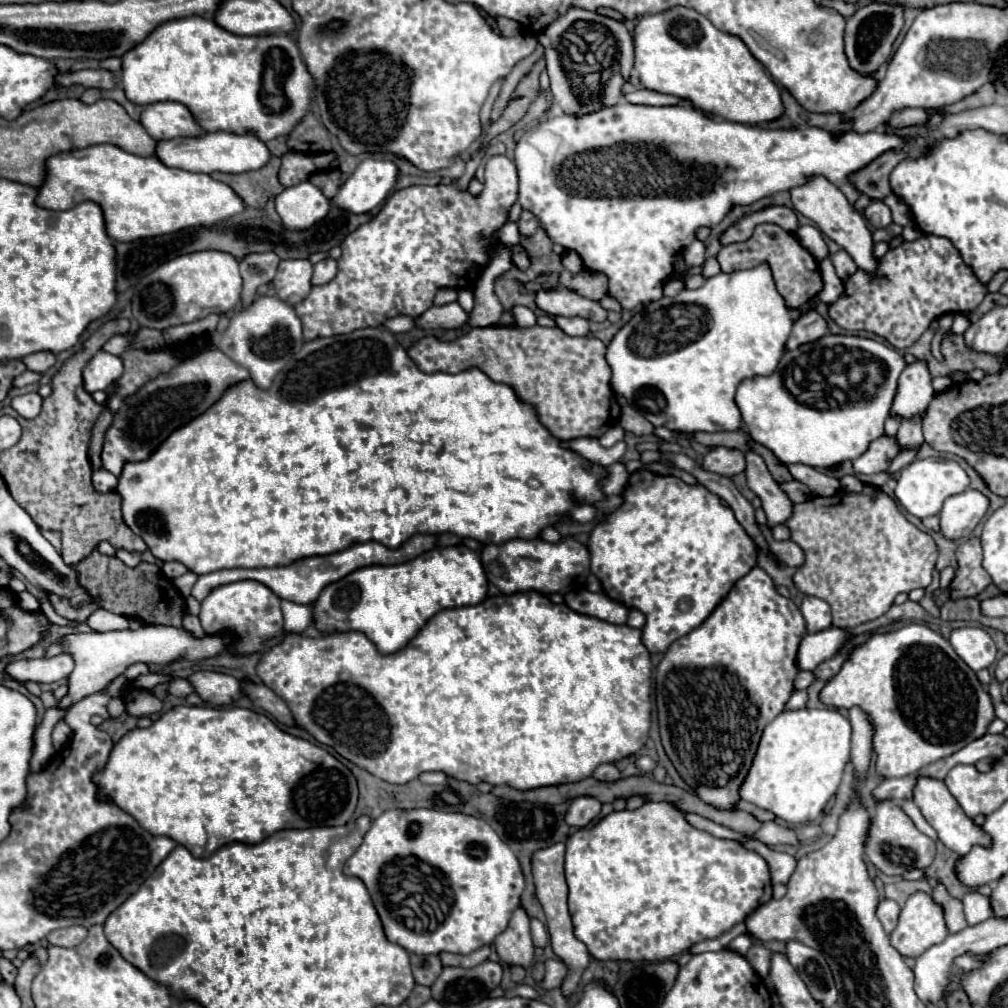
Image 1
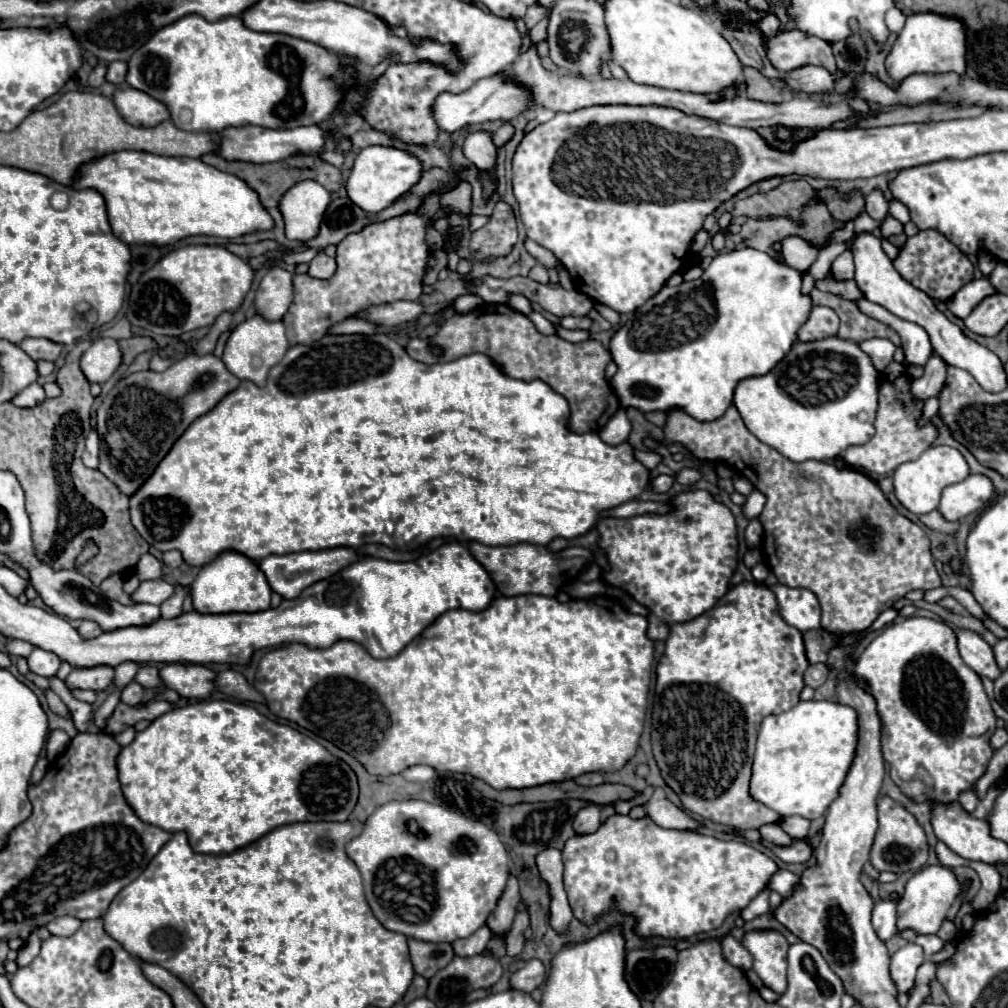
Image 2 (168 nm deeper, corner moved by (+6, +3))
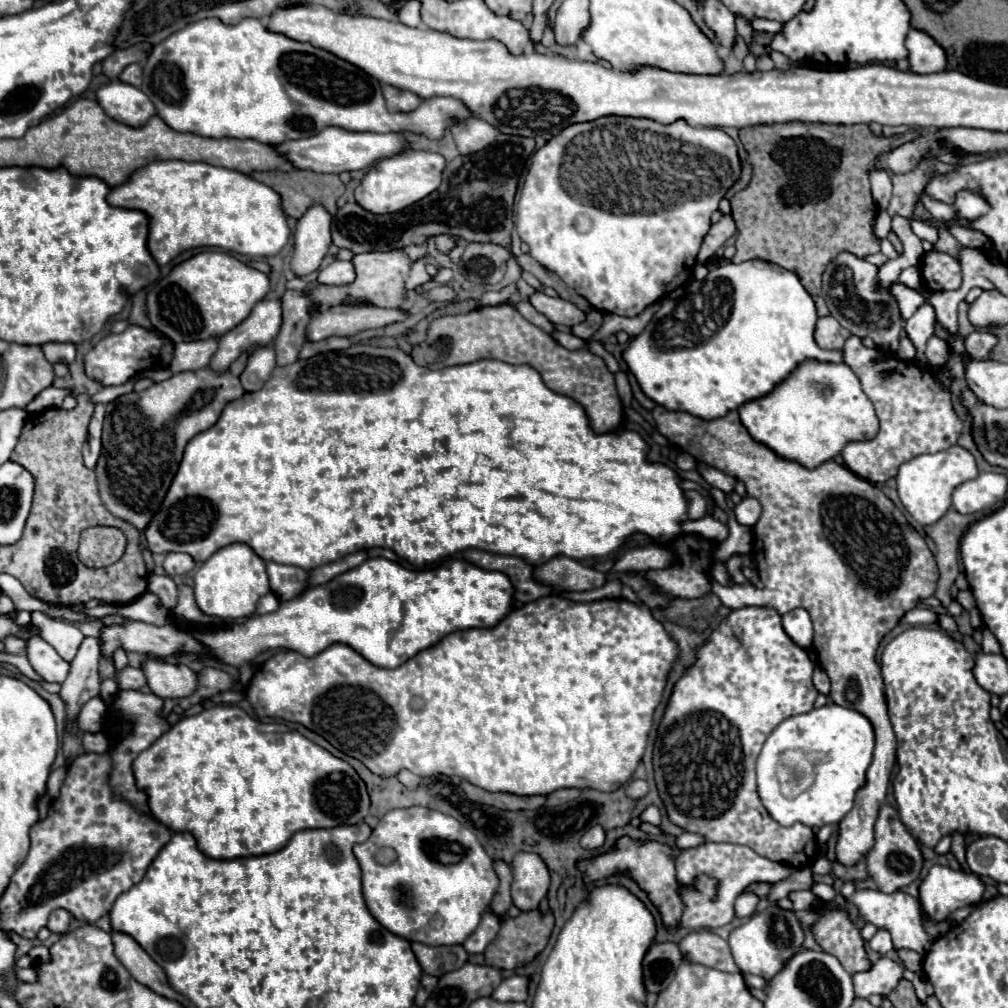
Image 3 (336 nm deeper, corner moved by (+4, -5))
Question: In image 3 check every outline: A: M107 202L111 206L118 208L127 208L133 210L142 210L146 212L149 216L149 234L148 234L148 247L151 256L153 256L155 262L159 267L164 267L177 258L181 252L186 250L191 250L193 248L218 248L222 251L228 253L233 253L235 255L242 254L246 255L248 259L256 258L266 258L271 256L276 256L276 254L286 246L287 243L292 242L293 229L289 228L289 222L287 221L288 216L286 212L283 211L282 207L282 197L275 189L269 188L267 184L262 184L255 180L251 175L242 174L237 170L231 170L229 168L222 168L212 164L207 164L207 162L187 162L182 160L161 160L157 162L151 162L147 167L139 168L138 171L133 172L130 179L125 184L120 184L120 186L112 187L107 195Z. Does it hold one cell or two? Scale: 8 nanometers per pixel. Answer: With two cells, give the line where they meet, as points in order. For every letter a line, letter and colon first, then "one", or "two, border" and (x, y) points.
A: one

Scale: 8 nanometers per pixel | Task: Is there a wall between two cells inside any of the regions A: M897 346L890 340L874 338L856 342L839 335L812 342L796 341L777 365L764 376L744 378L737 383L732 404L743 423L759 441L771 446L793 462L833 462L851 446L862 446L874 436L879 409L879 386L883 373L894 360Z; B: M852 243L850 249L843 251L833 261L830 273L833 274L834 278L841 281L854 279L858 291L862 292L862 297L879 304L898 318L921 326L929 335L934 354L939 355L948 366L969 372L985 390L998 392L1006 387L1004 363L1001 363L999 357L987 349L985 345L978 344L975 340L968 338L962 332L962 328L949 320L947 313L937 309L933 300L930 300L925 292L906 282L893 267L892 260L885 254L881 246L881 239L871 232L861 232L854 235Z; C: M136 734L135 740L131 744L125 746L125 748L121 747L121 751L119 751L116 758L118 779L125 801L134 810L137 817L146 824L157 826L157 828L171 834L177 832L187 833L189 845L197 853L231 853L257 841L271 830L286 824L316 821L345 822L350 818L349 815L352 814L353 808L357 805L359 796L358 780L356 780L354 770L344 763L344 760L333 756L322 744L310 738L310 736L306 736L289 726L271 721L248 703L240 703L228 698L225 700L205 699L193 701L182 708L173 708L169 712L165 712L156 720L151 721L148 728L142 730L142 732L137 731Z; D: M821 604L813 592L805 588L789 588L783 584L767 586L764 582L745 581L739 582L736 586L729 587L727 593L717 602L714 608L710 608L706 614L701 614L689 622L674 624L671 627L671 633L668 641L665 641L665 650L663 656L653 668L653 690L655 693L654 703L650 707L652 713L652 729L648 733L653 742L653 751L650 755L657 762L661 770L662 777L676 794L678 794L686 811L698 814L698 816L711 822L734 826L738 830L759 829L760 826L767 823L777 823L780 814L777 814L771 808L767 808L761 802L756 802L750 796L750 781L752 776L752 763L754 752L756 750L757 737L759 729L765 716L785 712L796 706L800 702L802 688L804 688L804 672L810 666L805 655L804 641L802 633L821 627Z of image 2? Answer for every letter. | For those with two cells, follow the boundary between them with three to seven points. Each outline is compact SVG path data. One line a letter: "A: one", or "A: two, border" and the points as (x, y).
A: two, border (860, 343), (859, 345), (869, 354), (874, 366), (882, 374)
B: two, border (850, 249), (853, 259), (854, 278)
C: one
D: two, border (771, 587), (770, 589), (776, 598), (777, 610), (780, 615), (801, 633)

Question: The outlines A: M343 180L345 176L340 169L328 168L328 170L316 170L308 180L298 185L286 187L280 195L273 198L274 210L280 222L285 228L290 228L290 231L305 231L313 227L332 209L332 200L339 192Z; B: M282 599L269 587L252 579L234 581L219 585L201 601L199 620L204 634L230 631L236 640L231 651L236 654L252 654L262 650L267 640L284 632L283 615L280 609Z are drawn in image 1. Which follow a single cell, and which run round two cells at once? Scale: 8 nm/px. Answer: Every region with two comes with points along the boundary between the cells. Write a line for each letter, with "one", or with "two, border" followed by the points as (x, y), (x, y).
A: two, border (308, 181), (312, 182), (332, 199)
B: one

